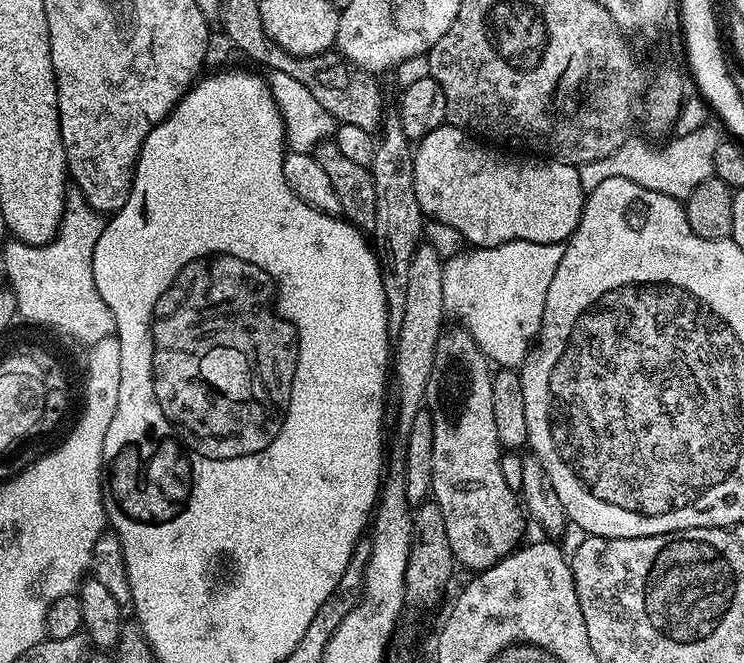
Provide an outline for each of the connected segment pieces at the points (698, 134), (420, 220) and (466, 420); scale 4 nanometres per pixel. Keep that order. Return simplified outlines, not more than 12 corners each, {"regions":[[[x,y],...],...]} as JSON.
{"regions":[[[710,122],[665,148],[629,138],[579,165],[585,193],[626,178],[684,202],[713,177]],[[385,119],[371,174],[370,236],[389,333],[402,330],[426,217],[413,141]],[[462,326],[426,386],[431,499],[473,573],[525,539],[502,478],[493,369]]]}

